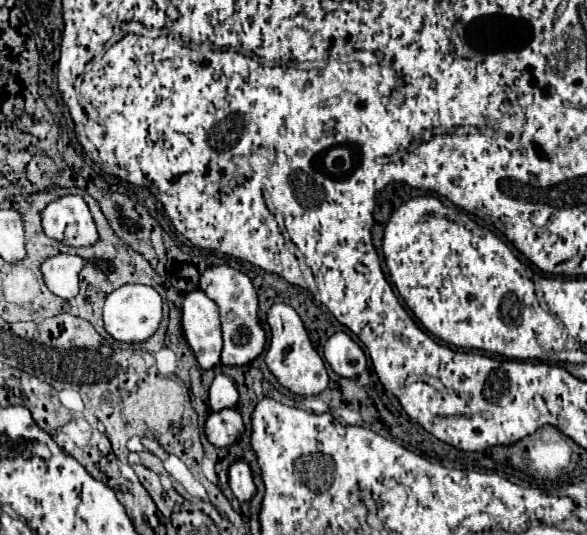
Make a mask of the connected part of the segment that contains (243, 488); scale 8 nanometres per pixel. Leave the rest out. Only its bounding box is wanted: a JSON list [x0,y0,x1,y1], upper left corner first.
[230,460,256,502]

